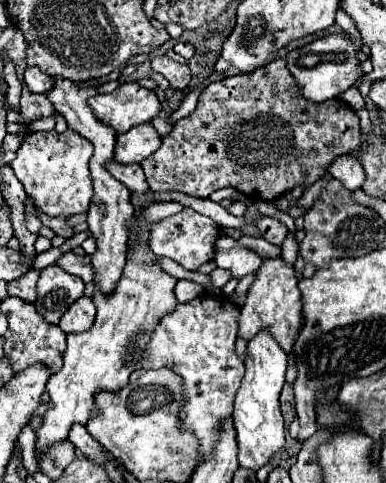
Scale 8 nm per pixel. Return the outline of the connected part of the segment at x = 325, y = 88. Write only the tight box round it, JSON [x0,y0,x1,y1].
[288,35,360,103]

